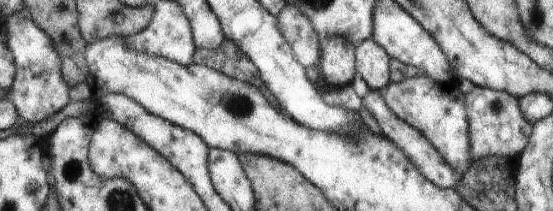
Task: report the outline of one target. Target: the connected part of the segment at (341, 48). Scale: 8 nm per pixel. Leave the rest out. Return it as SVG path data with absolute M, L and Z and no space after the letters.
M332 36L322 48L320 72L324 80L332 86L344 86L354 82L356 74L356 44L344 40L342 36Z

